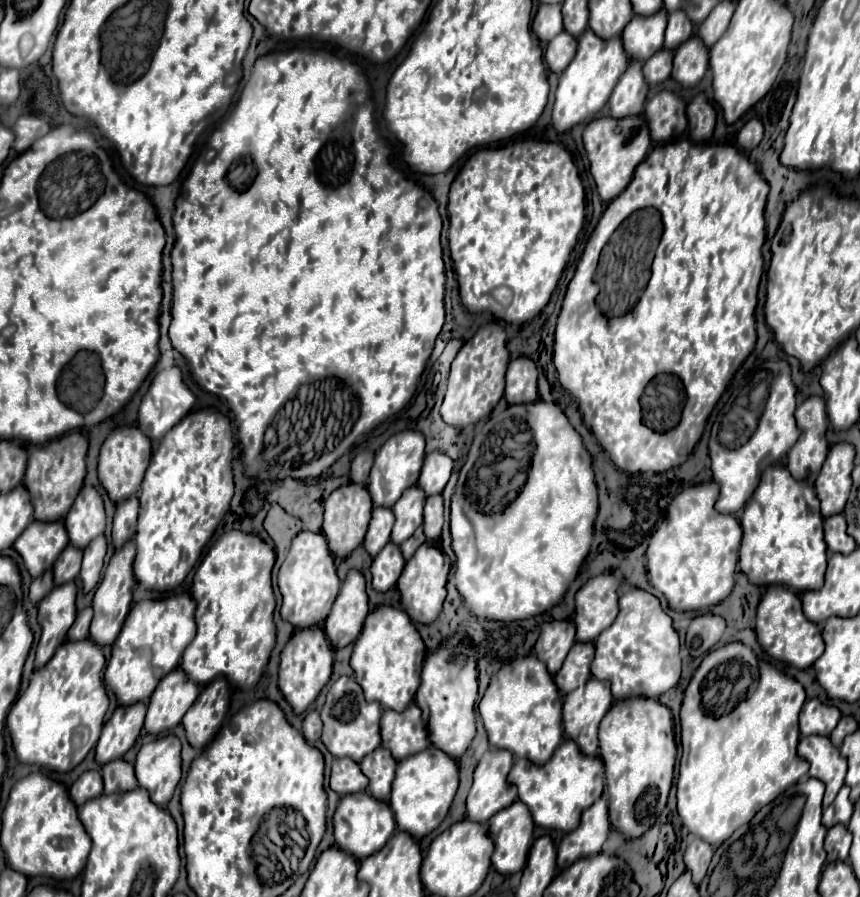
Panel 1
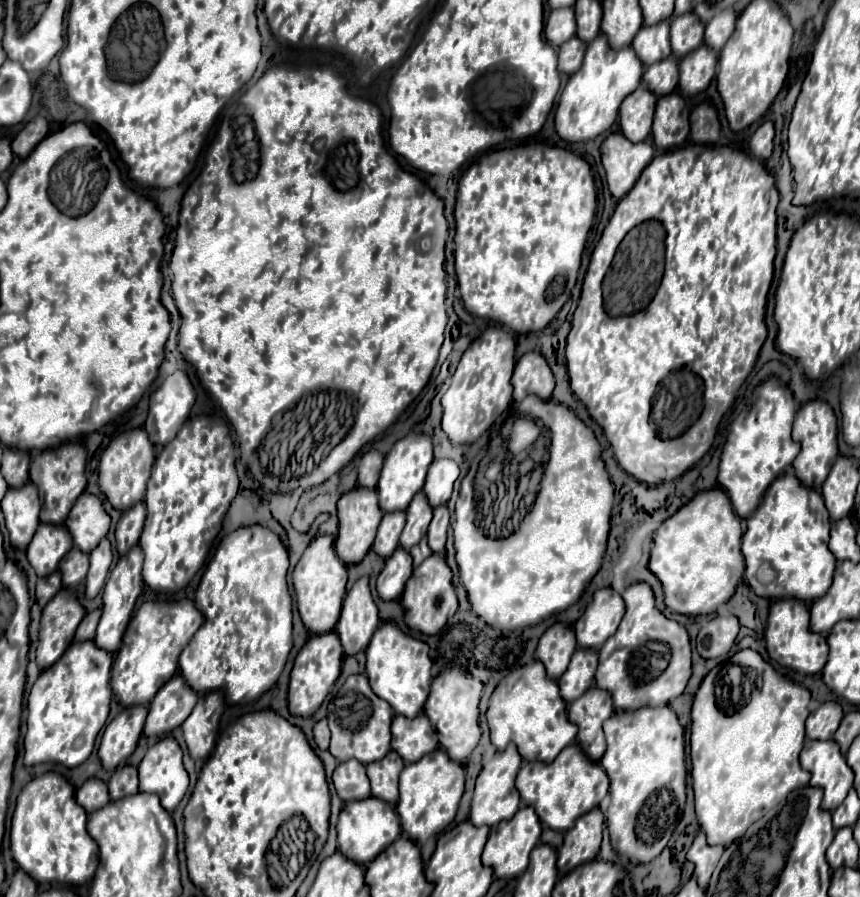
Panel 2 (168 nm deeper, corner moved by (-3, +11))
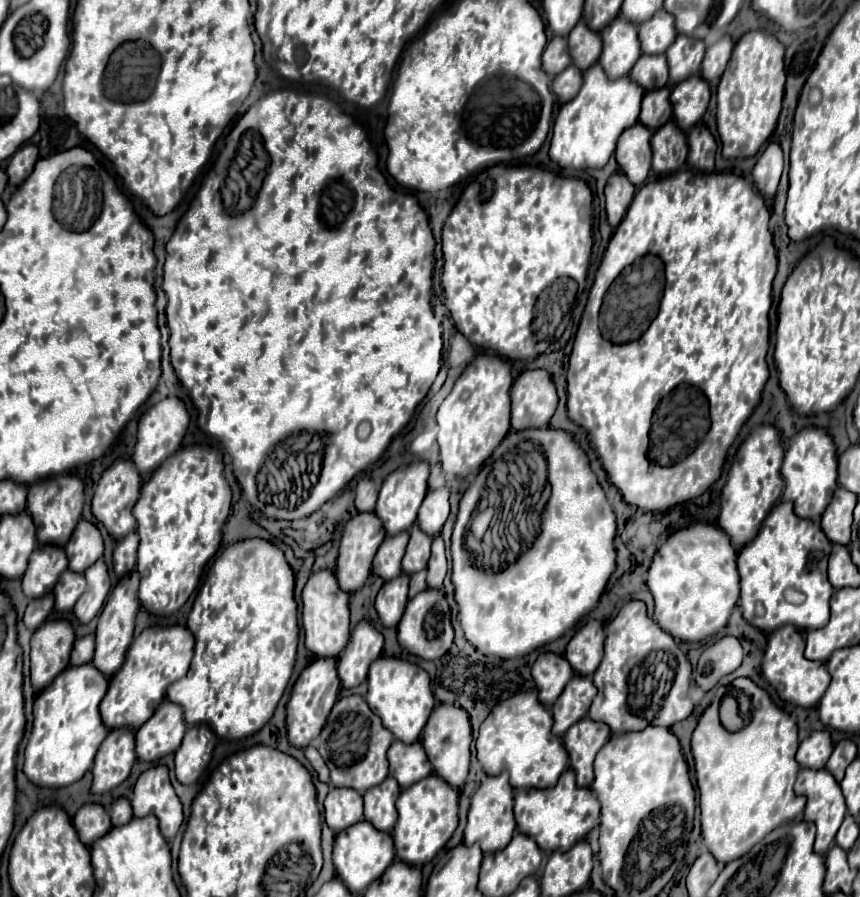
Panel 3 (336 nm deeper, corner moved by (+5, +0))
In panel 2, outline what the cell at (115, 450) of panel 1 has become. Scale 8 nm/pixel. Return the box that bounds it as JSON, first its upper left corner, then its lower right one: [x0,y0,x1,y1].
[99,428,155,512]

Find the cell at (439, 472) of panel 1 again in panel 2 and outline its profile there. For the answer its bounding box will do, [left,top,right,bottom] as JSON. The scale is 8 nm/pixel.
[423,458,459,508]

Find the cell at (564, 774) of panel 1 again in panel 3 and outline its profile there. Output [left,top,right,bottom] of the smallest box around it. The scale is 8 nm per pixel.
[513,769,599,851]

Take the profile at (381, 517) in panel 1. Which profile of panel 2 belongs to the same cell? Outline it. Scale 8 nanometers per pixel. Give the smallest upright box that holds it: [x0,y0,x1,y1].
[373,512,405,558]

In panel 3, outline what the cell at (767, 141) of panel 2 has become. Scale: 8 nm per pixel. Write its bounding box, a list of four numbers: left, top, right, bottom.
[751,143,783,201]

